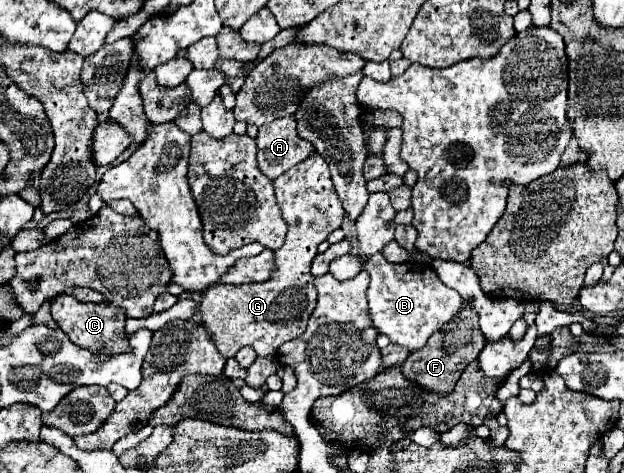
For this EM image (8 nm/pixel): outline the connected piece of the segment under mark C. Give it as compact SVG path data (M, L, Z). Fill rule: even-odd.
M60 294L50 300L50 314L78 346L84 346L92 352L128 352L128 336L124 332L126 314L112 304L82 304L68 294Z

